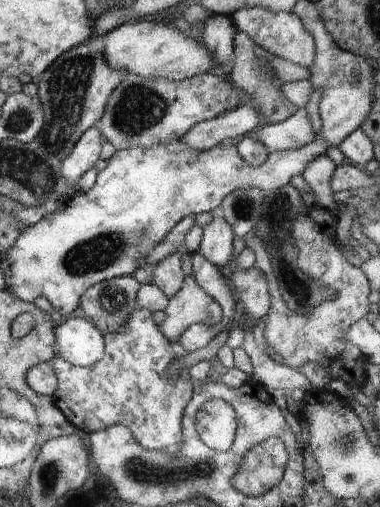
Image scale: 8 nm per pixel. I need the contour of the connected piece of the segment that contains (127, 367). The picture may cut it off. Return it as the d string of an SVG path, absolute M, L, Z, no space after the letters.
M140 306L132 310L132 314L128 316L125 324L120 326L118 332L108 332L104 334L104 338L104 356L94 366L77 367L66 362L58 354L51 360L54 374L57 376L56 392L51 397L55 406L62 412L64 418L80 431L91 433L104 430L112 424L122 424L130 428L130 434L142 448L164 452L176 458L182 452L180 420L184 408L197 390L196 384L184 371L176 376L176 380L170 378L170 372L168 372L170 364L178 358L175 345L164 338L164 334L160 332L158 324L152 318L152 312Z

